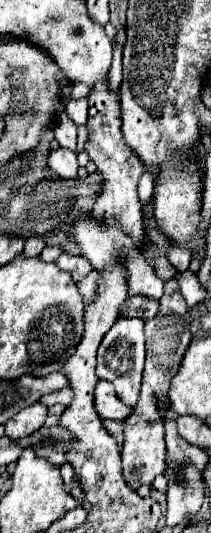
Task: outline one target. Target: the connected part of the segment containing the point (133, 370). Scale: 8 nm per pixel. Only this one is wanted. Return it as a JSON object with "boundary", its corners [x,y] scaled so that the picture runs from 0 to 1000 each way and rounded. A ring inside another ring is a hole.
{"boundary":[[[564,598],[488,632],[479,651],[460,659],[460,707],[526,715],[555,741],[573,741],[573,752],[611,760],[640,760],[659,749],[668,700],[678,700],[678,677],[687,677],[678,614],[687,614],[678,598]]]}

